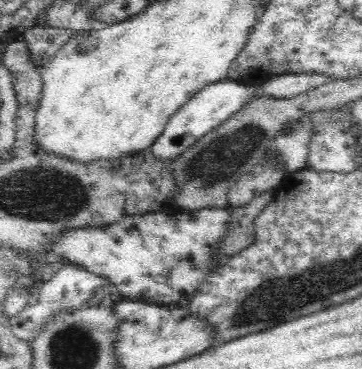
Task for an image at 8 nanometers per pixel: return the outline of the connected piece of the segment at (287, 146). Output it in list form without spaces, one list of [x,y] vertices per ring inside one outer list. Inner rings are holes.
[[[305,115],[302,119],[303,126],[299,132],[289,132],[289,134],[278,133],[275,136],[276,147],[274,150],[280,156],[284,169],[289,173],[301,170],[303,162],[309,156],[308,144],[312,129],[309,116]]]

